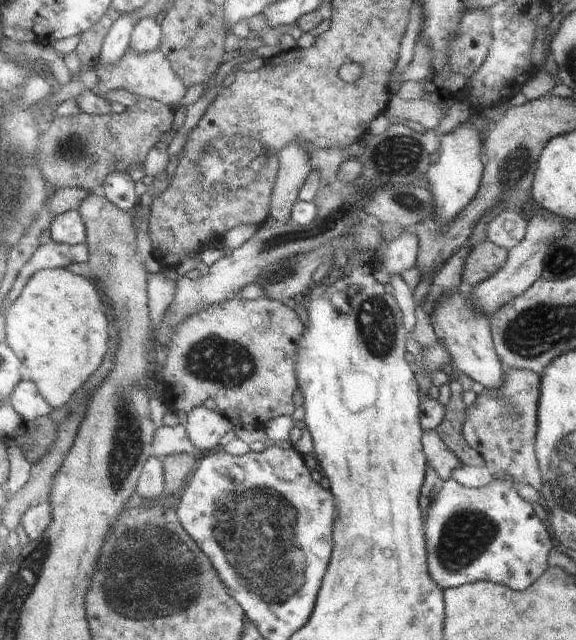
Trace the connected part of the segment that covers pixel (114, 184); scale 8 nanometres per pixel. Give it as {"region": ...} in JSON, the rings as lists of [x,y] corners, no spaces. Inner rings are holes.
{"region":[[[113,172],[105,178],[99,193],[121,210],[128,212],[136,206],[139,198],[134,184],[128,172]]]}

